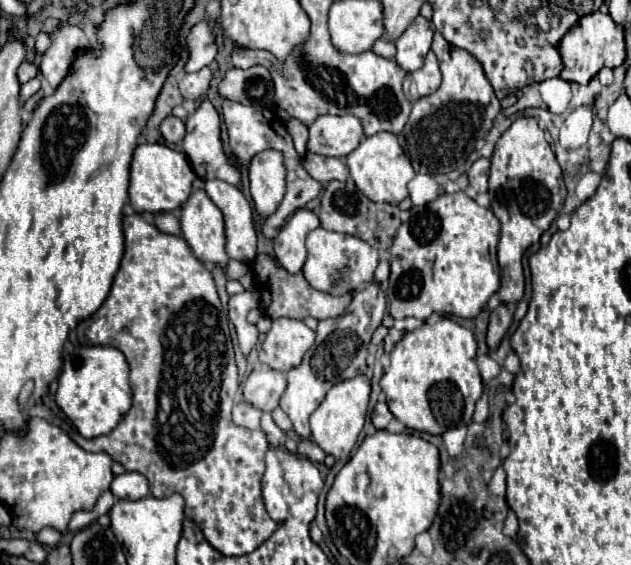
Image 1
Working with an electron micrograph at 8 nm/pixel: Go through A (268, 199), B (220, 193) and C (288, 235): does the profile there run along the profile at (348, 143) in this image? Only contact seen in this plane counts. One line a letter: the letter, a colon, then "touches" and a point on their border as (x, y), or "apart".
A: apart
B: apart
C: apart

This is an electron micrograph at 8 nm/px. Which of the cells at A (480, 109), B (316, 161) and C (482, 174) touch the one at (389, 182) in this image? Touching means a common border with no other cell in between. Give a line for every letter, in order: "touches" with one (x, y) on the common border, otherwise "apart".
A: touches (410, 161)
B: touches (346, 167)
C: apart

